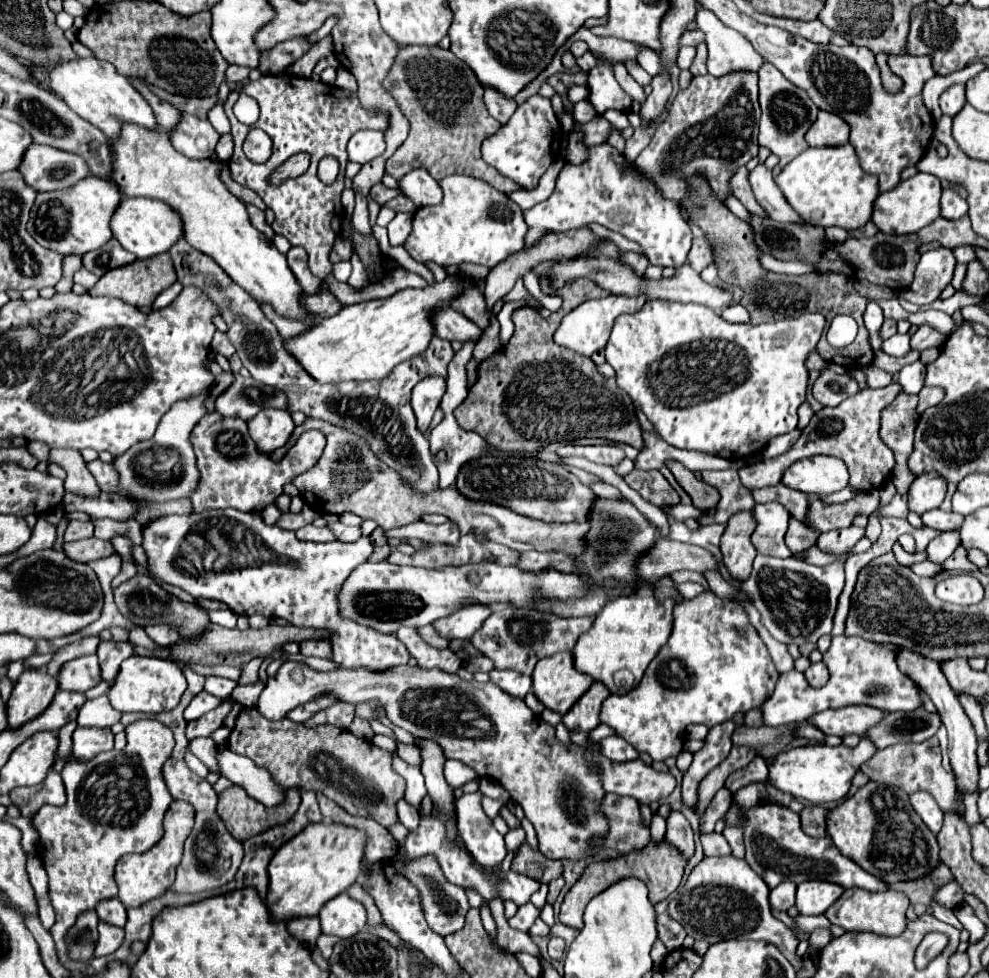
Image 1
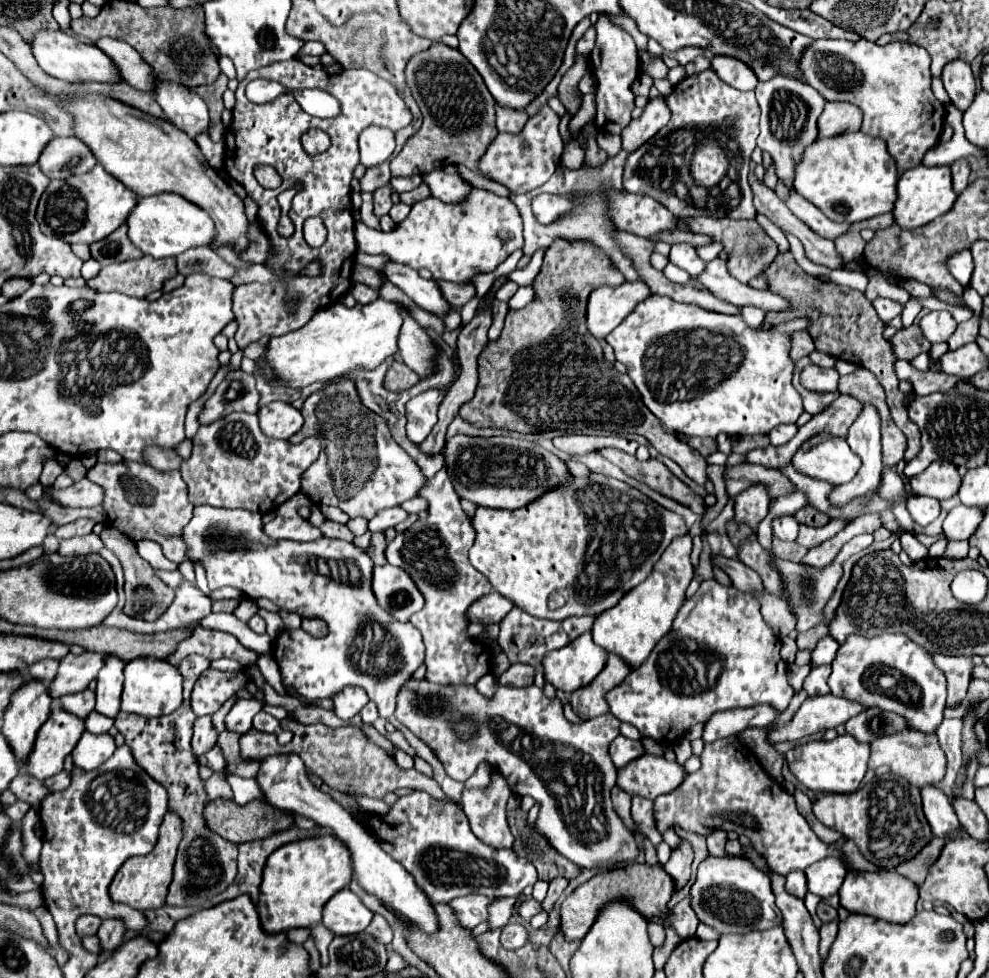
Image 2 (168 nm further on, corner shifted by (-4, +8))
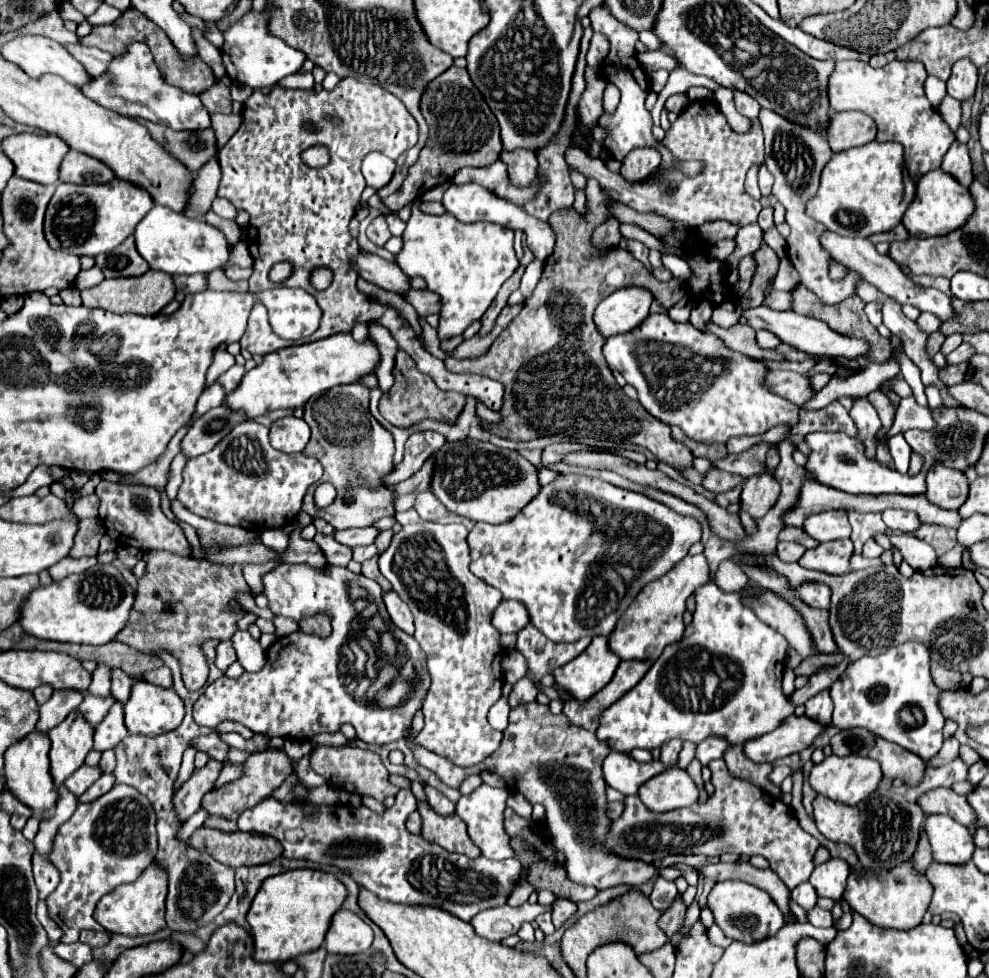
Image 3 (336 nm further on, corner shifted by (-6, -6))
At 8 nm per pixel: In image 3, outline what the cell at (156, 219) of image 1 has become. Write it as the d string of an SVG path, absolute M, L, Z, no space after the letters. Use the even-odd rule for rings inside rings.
M155 205L135 229L135 247L151 269L177 275L177 273L209 273L219 269L229 257L225 235L201 219L185 217L169 207Z

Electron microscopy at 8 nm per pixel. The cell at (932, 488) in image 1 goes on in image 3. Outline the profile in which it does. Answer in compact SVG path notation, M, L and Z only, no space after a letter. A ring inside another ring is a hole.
M939 463L927 473L925 497L931 499L931 503L955 511L965 503L967 493L969 493L969 483L963 471L949 469Z

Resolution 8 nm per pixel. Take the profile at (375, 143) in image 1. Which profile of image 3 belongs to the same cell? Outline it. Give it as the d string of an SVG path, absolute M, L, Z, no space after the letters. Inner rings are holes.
M373 151L363 159L363 177L367 185L373 189L385 187L391 181L393 171L395 171L395 161L379 151Z

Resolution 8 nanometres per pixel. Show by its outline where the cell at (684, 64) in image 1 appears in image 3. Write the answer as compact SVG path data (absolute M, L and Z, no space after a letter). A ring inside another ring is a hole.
M660 69L657 71L652 71L648 74L648 79L650 82L650 88L653 92L659 93L664 86L669 77L669 72L664 69Z

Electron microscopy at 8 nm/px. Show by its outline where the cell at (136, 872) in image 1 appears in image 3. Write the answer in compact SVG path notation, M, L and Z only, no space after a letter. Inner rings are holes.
M151 863L147 871L135 881L105 895L95 909L95 919L111 933L121 935L149 935L165 927L165 897L167 897L167 871L159 863Z

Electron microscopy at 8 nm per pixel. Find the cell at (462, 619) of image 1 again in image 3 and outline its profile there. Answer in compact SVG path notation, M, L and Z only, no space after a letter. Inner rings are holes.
M501 601L491 623L501 633L519 633L529 623L529 615L519 601Z

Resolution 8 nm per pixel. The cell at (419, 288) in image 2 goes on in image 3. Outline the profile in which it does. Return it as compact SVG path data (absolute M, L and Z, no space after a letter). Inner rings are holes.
M359 253L355 259L355 271L359 277L363 275L365 281L397 295L405 295L411 289L409 277L399 269L397 263L385 261L373 253Z

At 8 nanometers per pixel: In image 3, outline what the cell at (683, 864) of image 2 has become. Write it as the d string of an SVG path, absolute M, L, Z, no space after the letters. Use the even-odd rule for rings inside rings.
M679 895L679 899L675 899L675 903L671 903L671 907L661 915L659 927L667 933L667 937L671 937L683 925L685 911L687 911L687 907L683 903L683 897Z

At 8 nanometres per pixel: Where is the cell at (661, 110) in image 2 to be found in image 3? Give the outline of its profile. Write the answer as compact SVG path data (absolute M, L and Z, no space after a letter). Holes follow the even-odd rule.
M635 147L631 155L623 159L621 175L631 181L641 181L649 177L661 163L661 155L655 147Z

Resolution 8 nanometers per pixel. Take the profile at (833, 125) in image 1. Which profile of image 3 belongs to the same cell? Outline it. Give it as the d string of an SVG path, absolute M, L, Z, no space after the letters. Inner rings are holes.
M859 111L831 113L831 123L827 125L827 141L831 145L831 151L837 153L873 141L875 131L875 123L869 115L863 115Z

